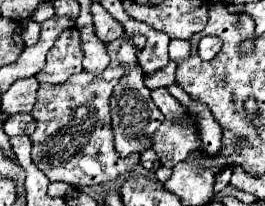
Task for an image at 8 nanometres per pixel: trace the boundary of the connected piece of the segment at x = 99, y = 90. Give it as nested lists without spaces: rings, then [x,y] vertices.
[[[106,68],[102,76],[92,76],[82,70],[76,76],[70,76],[68,82],[62,84],[40,84],[38,100],[32,110],[32,118],[36,120],[36,130],[30,136],[32,140],[32,160],[34,164],[48,176],[50,182],[66,182],[72,186],[94,186],[108,180],[116,180],[118,176],[130,172],[136,164],[140,164],[140,156],[132,154],[128,158],[120,158],[114,150],[112,126],[110,126],[110,94],[118,80],[124,76],[124,68]]]

